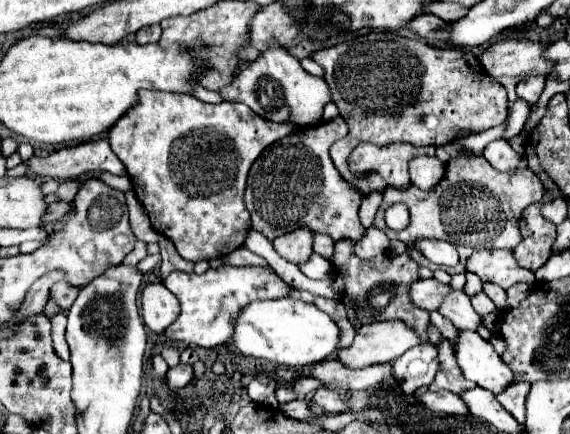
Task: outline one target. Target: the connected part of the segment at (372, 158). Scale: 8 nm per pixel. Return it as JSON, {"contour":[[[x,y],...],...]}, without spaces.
{"contour":[[[364,142],[352,152],[350,168],[358,176],[364,176],[366,172],[374,170],[386,180],[386,184],[392,184],[396,188],[408,188],[408,160],[420,154],[434,156],[434,152],[434,146],[416,148],[408,142],[396,142],[386,146]]]}

